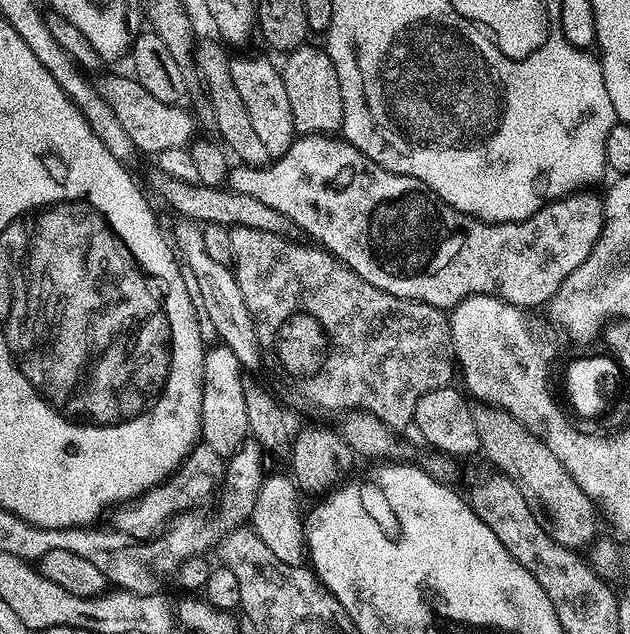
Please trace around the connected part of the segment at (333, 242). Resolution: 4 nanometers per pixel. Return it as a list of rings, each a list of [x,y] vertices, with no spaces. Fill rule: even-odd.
[[[299,135],[289,147],[289,151],[285,151],[285,155],[274,158],[268,164],[256,167],[239,163],[236,166],[236,169],[234,166],[229,173],[230,188],[241,195],[253,195],[253,199],[265,203],[265,207],[273,207],[273,211],[285,215],[285,219],[289,219],[296,230],[300,229],[301,232],[308,233],[312,237],[308,237],[312,242],[318,243],[338,261],[349,266],[354,273],[361,275],[365,283],[373,283],[373,287],[389,295],[397,295],[410,301],[424,301],[444,311],[450,310],[467,297],[476,297],[482,293],[490,297],[499,297],[502,301],[508,301],[510,305],[516,305],[524,311],[531,311],[534,305],[546,306],[555,296],[555,292],[565,283],[565,279],[569,279],[569,275],[573,275],[573,271],[577,271],[577,267],[581,267],[581,263],[589,259],[603,230],[603,197],[600,194],[591,193],[595,191],[574,191],[565,197],[558,197],[556,201],[547,202],[545,207],[541,207],[533,216],[526,217],[523,221],[502,221],[500,225],[492,225],[489,221],[478,221],[476,217],[470,217],[468,213],[457,211],[449,203],[445,203],[425,183],[421,183],[421,179],[385,171],[385,167],[361,155],[361,151],[357,151],[357,147],[353,147],[349,141],[335,135]]]

